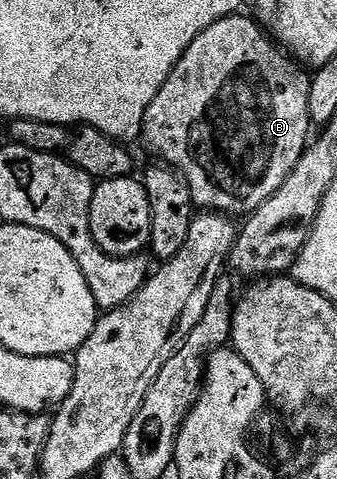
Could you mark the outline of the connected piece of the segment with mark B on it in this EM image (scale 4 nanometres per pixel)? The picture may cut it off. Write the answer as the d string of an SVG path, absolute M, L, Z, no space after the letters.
M241 16L219 19L194 39L151 107L147 107L143 126L143 138L157 156L154 158L177 170L189 182L194 206L222 215L248 215L271 199L283 187L311 141L310 74L305 74L292 56L282 52L252 16Z

